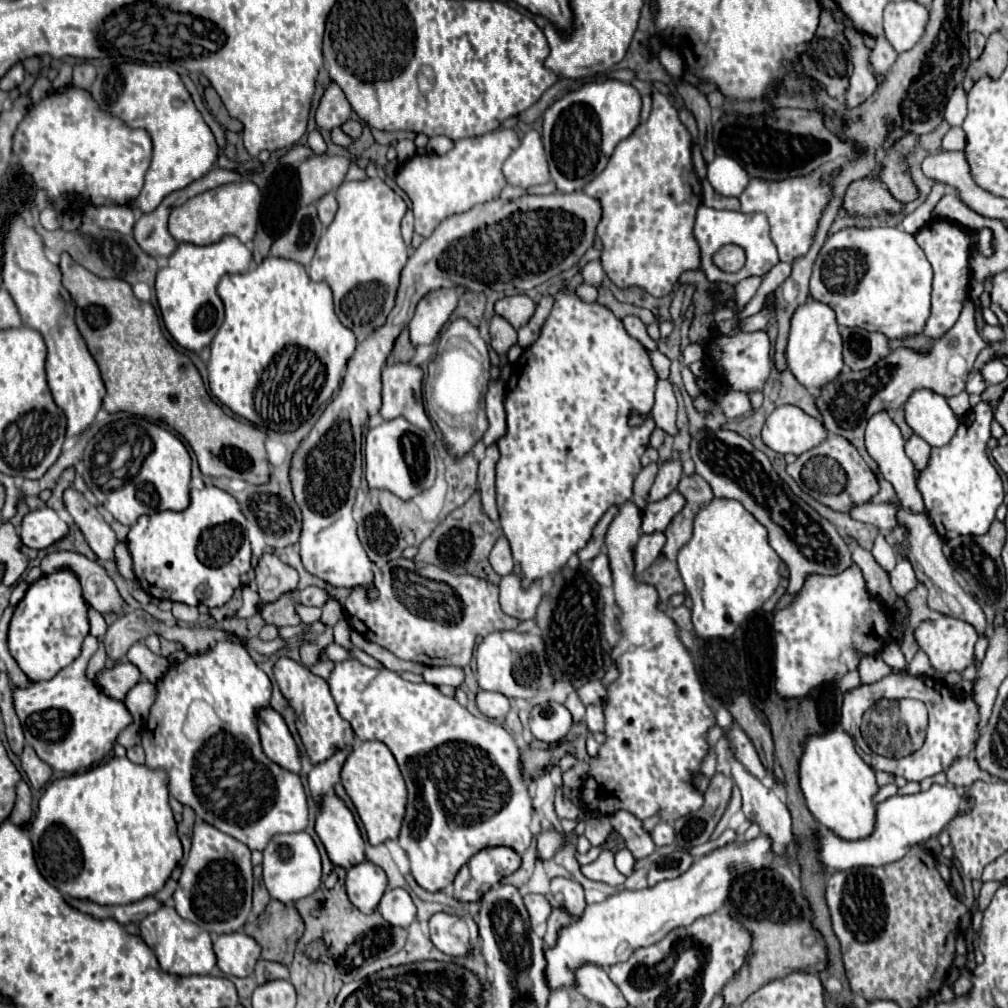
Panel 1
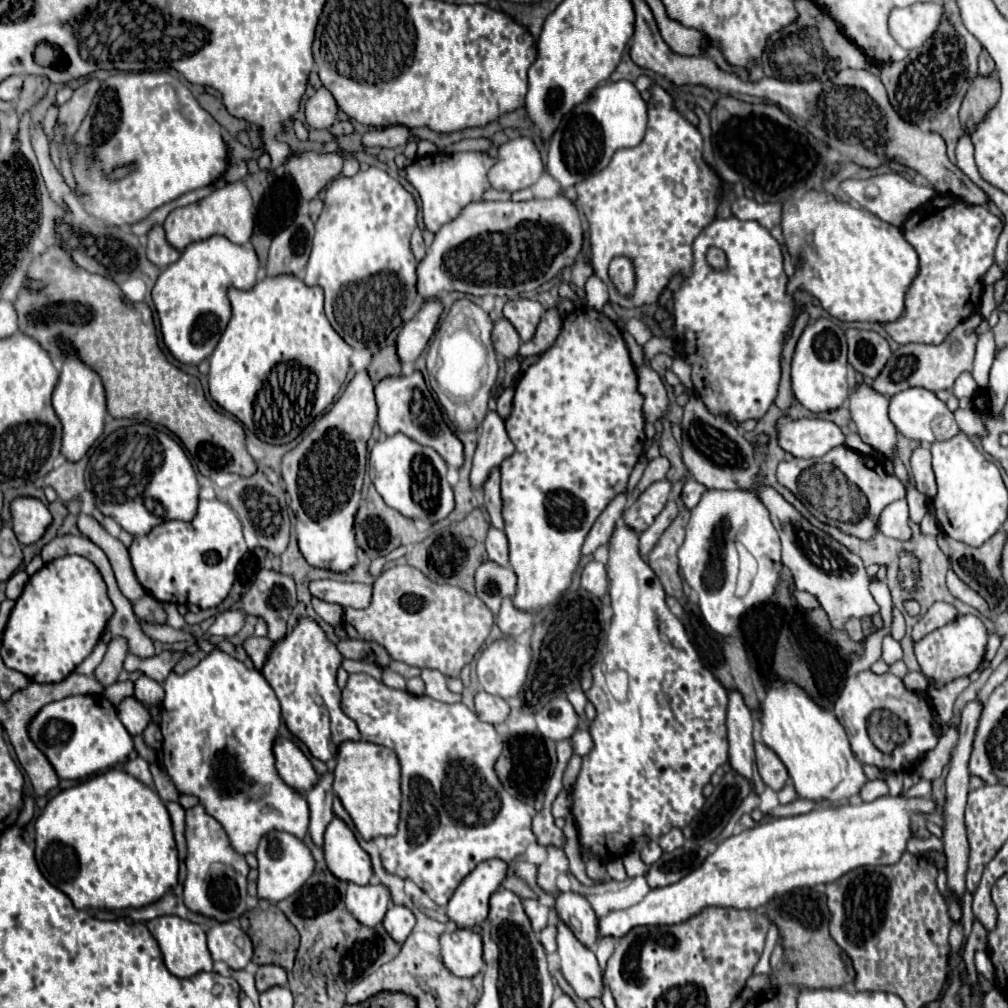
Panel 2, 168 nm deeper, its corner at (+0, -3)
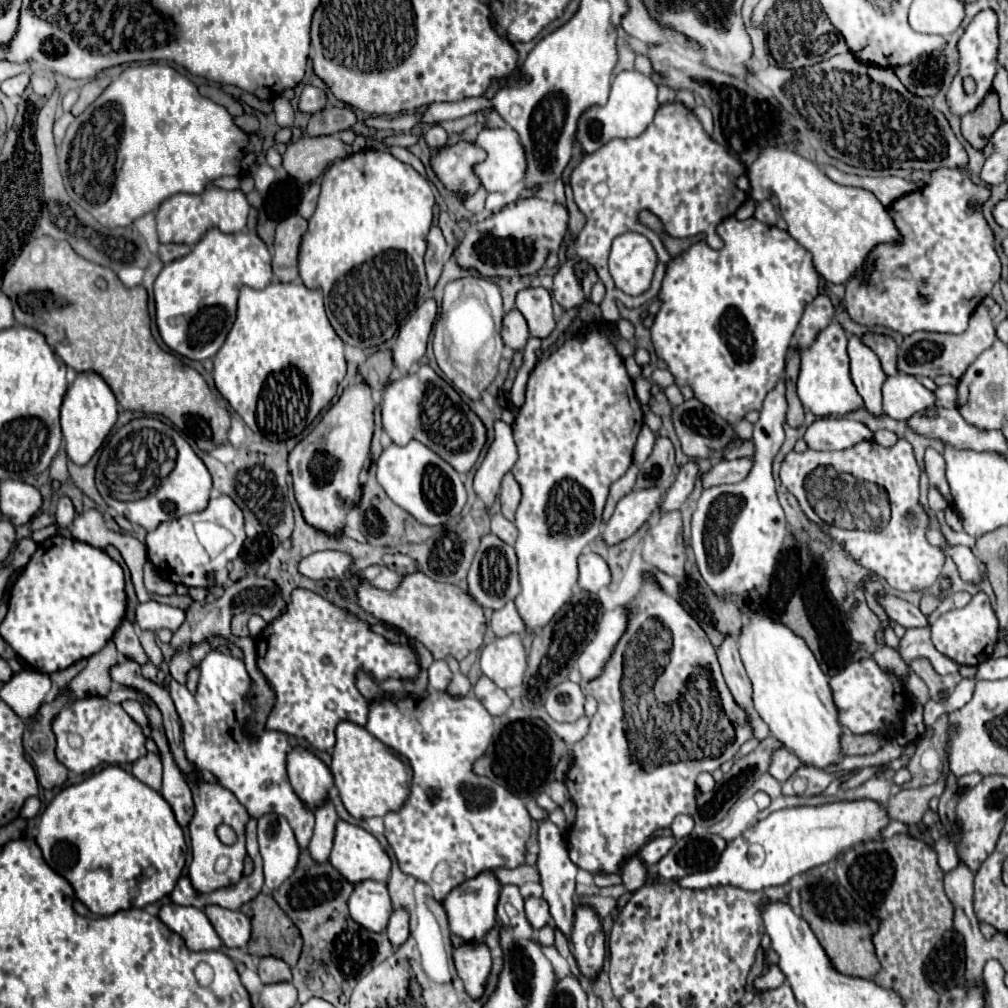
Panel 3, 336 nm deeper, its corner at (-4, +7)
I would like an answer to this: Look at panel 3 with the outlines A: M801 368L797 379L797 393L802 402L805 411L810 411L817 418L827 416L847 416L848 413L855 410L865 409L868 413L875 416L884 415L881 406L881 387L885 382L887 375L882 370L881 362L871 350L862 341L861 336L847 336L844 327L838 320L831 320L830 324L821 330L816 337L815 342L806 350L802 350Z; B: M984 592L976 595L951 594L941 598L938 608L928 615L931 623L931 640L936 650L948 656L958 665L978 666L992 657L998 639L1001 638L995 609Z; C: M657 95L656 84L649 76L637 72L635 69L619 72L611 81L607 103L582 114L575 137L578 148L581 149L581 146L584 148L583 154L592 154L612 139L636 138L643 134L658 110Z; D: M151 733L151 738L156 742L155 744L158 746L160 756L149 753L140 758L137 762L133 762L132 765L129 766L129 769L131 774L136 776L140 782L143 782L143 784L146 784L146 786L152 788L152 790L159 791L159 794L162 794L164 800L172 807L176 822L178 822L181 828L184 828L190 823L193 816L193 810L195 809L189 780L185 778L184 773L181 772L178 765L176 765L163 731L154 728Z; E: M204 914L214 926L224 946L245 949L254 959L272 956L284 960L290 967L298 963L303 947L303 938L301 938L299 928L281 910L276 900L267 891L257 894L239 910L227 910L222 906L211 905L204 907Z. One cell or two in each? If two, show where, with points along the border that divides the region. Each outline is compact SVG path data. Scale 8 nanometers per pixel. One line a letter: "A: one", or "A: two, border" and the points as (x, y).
A: two, border (847, 336), (846, 351), (849, 374), (865, 408)
B: two, border (972, 596), (968, 603), (962, 607), (945, 611), (932, 624)
C: one
D: two, border (160, 756), (162, 781), (159, 791)
E: two, border (239, 909), (250, 921), (250, 937), (246, 949)

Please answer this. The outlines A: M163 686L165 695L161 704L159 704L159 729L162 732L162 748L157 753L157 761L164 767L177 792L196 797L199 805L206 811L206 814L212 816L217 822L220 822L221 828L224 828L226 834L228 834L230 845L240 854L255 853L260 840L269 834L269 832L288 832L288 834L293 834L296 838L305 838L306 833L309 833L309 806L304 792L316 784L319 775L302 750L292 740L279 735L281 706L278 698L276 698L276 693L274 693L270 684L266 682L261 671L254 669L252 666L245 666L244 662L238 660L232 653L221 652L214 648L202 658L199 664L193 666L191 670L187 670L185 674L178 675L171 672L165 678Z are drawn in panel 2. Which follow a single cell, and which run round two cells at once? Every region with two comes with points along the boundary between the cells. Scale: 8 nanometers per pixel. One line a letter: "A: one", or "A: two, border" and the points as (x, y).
A: two, border (278, 734), (271, 748), (275, 769), (289, 785), (303, 792)

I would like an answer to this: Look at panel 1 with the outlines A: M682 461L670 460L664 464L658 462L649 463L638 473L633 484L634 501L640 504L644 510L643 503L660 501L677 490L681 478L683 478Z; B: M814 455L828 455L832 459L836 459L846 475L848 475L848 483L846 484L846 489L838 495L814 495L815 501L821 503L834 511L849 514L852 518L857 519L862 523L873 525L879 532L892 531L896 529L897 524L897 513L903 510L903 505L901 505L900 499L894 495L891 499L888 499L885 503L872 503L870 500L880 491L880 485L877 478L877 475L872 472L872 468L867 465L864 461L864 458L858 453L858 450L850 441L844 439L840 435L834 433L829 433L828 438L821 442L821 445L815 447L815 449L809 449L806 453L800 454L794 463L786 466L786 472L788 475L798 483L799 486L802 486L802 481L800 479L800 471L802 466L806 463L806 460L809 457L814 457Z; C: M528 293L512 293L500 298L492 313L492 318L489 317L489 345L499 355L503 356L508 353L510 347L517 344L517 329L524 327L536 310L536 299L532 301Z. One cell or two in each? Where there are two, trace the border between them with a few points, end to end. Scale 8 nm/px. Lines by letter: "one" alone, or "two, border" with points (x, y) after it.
A: two, border (659, 464), (655, 478), (647, 492), (647, 500)
B: two, border (871, 502), (856, 505), (850, 513)
C: two, border (493, 313), (503, 316), (516, 329)

